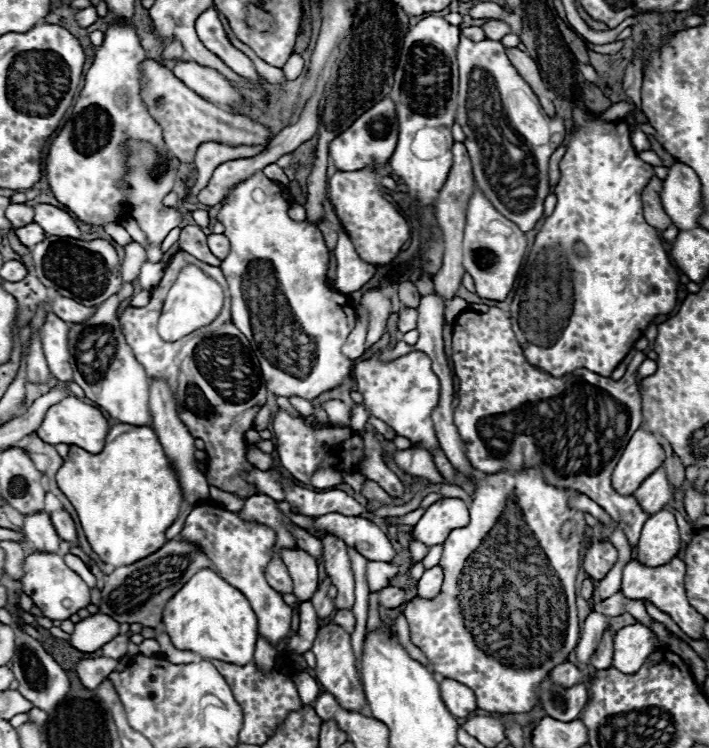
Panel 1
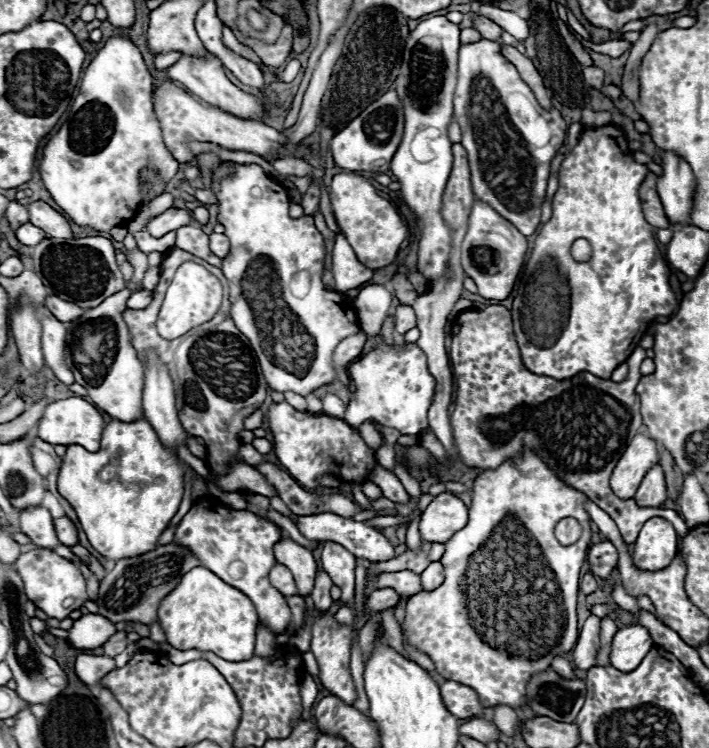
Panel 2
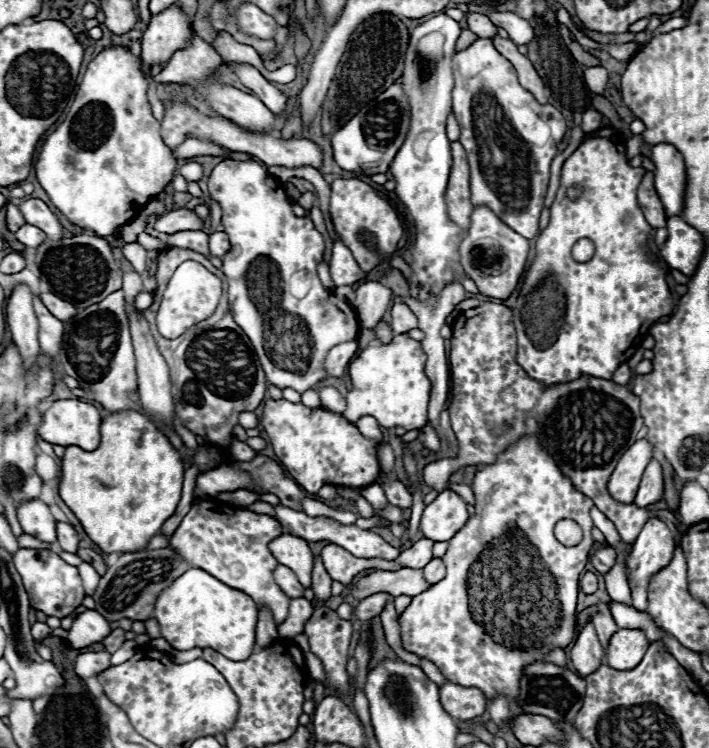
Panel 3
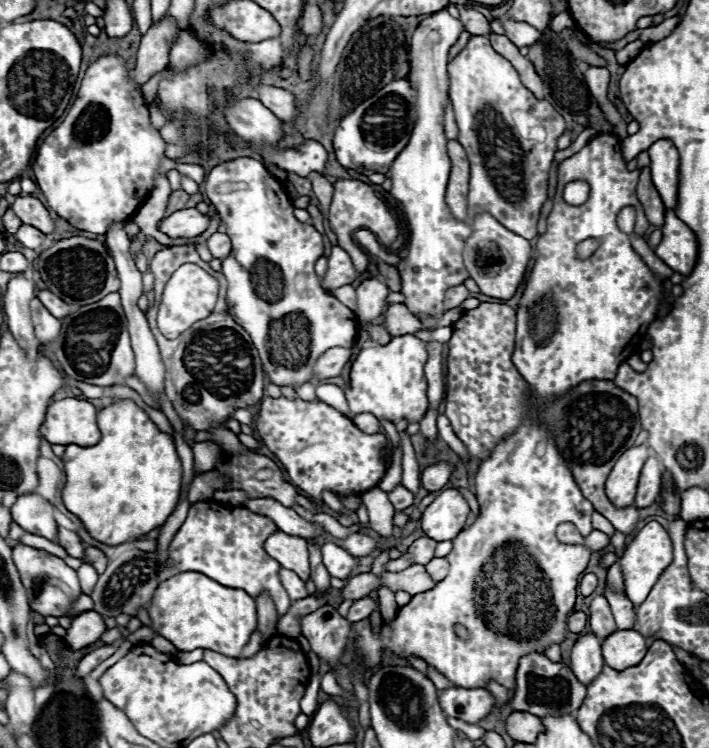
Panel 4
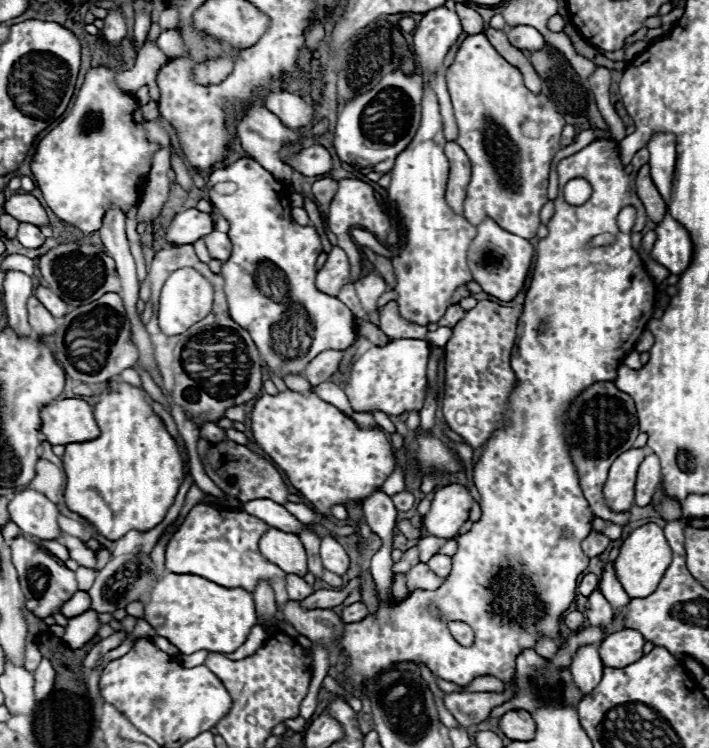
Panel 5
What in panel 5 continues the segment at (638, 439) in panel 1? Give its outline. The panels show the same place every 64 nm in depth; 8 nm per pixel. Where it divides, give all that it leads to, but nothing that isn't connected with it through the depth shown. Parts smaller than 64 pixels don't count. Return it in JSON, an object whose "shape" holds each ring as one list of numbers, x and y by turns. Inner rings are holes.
{"shape":[[630,448,628,452,620,454,608,474,608,480,604,484,604,498,606,504,614,512,628,512,634,504,634,486,636,486,636,474,646,456,644,448]]}

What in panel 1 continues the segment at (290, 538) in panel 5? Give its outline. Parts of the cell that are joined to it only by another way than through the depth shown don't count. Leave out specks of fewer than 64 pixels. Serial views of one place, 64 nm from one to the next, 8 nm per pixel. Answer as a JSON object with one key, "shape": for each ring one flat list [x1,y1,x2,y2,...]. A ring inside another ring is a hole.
{"shape":[[284,550,282,560,288,566,288,572,294,582,294,596,304,602,314,596,318,590,318,564,316,558,312,558,304,550]]}

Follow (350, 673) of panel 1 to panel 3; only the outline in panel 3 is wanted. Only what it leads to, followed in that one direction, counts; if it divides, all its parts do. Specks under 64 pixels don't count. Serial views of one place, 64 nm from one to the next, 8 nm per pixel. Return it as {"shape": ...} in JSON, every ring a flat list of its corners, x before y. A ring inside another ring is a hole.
{"shape":[[316,606,312,618,306,622,304,634,310,640,310,650,324,666,328,684,338,694,350,692,346,662,352,638,352,624,336,616,328,606]]}

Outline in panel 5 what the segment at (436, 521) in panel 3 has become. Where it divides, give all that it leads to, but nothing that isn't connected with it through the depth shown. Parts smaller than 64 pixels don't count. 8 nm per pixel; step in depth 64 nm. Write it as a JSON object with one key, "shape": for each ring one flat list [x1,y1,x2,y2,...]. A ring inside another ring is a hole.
{"shape":[[460,484,442,486,436,490,428,514,424,514,424,528,430,536,436,538,454,538,458,530,468,520,472,506,470,492]]}

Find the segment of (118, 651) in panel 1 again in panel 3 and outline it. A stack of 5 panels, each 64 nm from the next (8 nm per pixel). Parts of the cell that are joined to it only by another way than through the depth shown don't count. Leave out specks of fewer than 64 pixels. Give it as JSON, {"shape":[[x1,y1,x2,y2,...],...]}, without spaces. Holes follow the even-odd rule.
{"shape":[[118,628,118,630,114,630,110,636,106,636,104,638,104,648,106,648,106,652,110,652,110,654,114,654,116,650,120,650,122,648,122,644,126,642,126,638,124,638,124,630,122,628]]}

